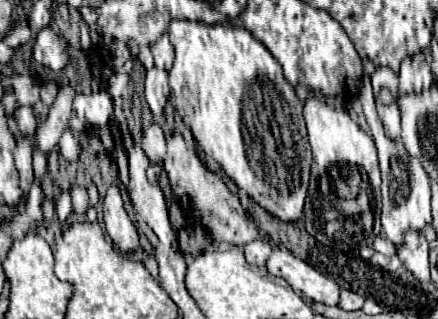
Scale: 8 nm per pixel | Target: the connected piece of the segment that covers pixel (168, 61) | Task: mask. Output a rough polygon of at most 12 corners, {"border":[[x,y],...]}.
{"border":[[168,35],[154,43],[154,65],[172,69],[174,47]]}

